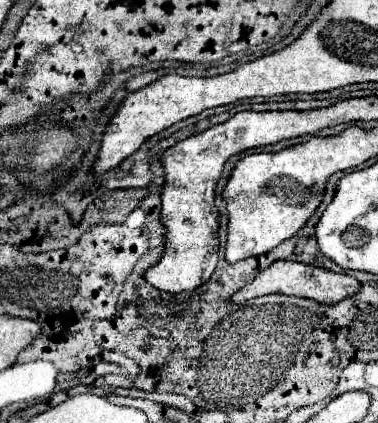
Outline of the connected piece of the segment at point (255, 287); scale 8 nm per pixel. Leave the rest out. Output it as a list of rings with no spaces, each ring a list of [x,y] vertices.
[[[277,260],[273,262],[267,270],[259,272],[253,282],[249,282],[245,288],[241,288],[231,302],[243,302],[249,298],[265,296],[265,294],[291,294],[291,296],[301,296],[301,298],[313,298],[321,304],[337,304],[353,294],[357,294],[361,288],[361,282],[353,276],[347,274],[335,274],[325,268],[319,268],[315,264],[301,264],[301,262],[291,262],[291,260]]]

